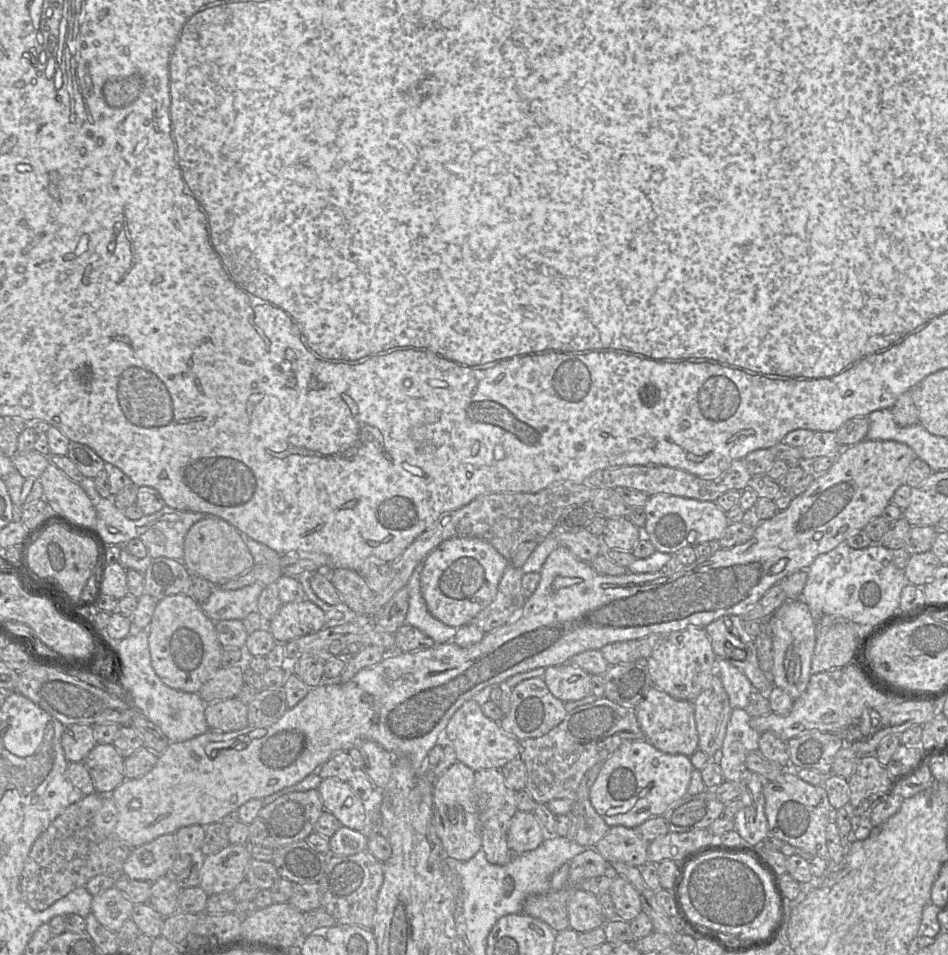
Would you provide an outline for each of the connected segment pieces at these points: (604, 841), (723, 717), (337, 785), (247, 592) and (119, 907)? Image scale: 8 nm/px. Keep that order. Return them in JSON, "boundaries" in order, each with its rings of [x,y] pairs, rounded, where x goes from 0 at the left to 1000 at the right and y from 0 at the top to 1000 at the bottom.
{"boundaries":[[[[647,865],[630,883],[628,889],[640,903],[657,903],[670,908],[677,908],[684,903],[684,886],[686,882],[680,880],[671,868]]],[[[753,706],[747,720],[735,729],[731,734],[731,738],[733,743],[733,758],[737,773],[736,785],[745,788],[750,793],[752,798],[758,799],[758,786],[762,783],[767,759],[773,742],[770,739],[768,728],[757,706]]],[[[342,815],[334,826],[338,829],[342,847],[349,850],[358,859],[360,865],[385,871],[384,841],[366,818]]],[[[268,610],[249,618],[236,618],[225,615],[215,631],[211,631],[214,641],[226,651],[233,649],[256,649],[271,640],[272,626],[278,616]]],[[[121,928],[98,938],[96,955],[112,972],[123,976],[138,961],[141,946]]]]}

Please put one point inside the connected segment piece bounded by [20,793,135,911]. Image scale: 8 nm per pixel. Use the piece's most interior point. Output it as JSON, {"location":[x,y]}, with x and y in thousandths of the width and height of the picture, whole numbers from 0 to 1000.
{"location":[72,893]}

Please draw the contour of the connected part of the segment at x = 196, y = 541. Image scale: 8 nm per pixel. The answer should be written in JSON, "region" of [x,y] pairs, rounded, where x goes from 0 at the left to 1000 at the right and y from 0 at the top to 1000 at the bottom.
{"region":[[[225,539],[208,546],[198,555],[192,588],[201,601],[212,603],[223,613],[231,613],[253,603],[268,592],[267,583],[249,553]]]}

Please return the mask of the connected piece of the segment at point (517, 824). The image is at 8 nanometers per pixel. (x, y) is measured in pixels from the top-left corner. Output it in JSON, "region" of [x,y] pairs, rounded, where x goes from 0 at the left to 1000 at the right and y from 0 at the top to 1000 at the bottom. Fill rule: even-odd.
{"region":[[[545,848],[537,862],[535,884],[541,895],[550,895],[569,887],[575,872],[563,850]]]}

